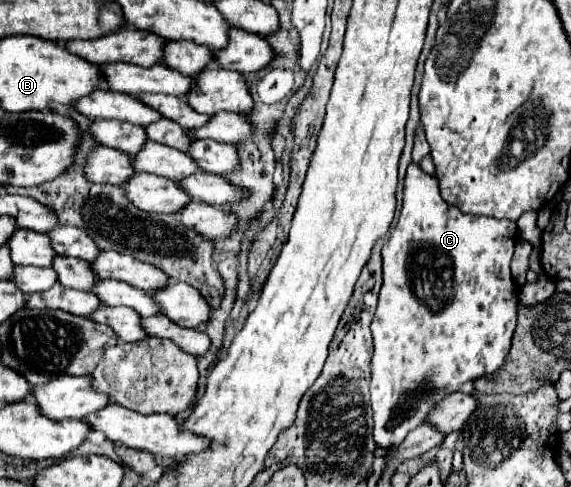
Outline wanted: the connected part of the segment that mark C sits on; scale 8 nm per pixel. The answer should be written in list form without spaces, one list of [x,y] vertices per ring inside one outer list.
[[[415,164],[407,168],[403,208],[383,248],[383,288],[371,322],[375,346],[371,358],[371,406],[377,446],[399,446],[411,430],[425,422],[429,408],[437,400],[457,390],[471,392],[479,376],[493,374],[505,364],[519,308],[519,290],[509,270],[517,235],[516,222],[463,214],[441,198],[435,176]]]

